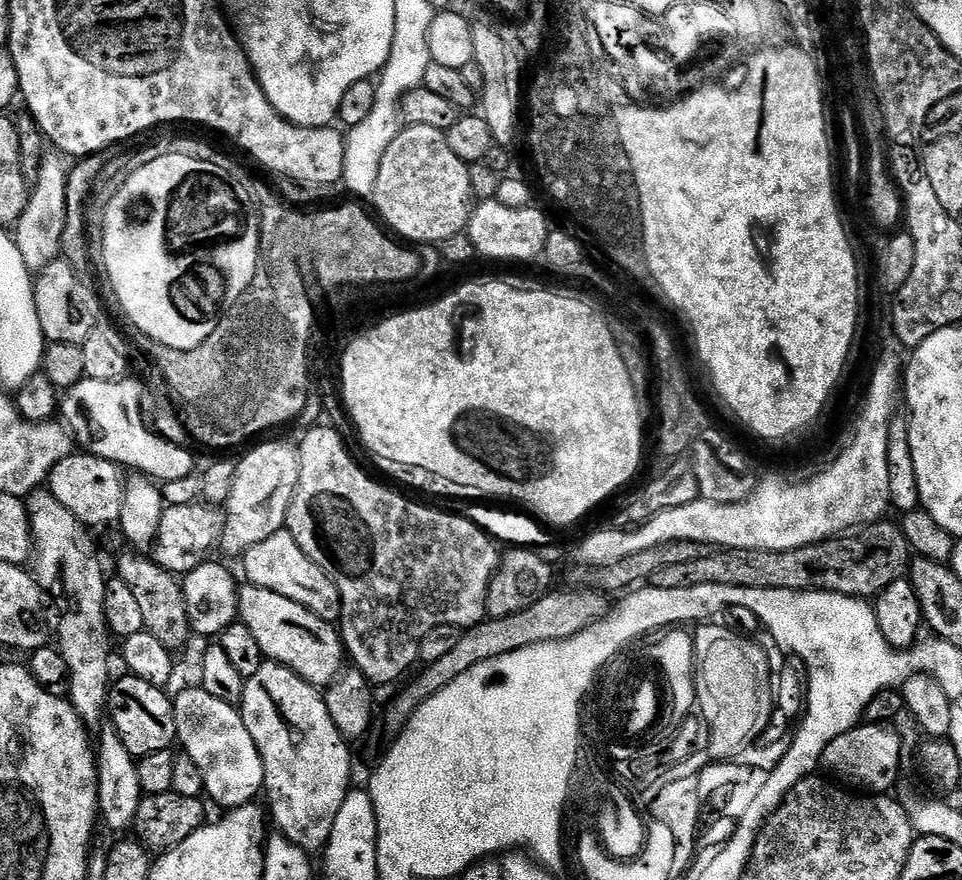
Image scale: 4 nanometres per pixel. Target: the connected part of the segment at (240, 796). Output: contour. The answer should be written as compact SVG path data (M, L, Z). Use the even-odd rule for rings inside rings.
M203 686L175 693L173 704L178 742L201 770L205 793L212 795L213 802L221 804L224 810L253 803L255 796L265 791L264 767L241 709L214 698Z

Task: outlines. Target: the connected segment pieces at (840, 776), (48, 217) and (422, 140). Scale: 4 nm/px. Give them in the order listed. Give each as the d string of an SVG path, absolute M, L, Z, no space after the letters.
M861 722L855 728L834 738L821 754L820 764L841 785L860 794L888 794L897 787L900 775L900 755L904 748L891 723Z
M59 157L45 159L40 165L34 185L29 193L27 208L14 228L14 239L22 260L29 272L39 274L46 266L61 257L63 234L67 223L66 186L68 172L63 168Z
M407 126L398 132L382 154L371 199L376 202L379 219L397 237L436 246L468 227L474 209L472 172L473 169L450 150L445 129Z

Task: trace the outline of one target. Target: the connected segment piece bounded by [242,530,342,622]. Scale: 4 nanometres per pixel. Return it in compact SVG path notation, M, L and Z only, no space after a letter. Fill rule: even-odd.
M281 530L272 534L263 544L255 545L244 553L242 562L244 572L248 575L247 583L274 590L274 594L282 594L282 598L298 602L323 620L336 622L341 619L342 601L335 580L326 570L322 570L322 566L318 566L318 562L308 557L302 546L298 546L292 532Z

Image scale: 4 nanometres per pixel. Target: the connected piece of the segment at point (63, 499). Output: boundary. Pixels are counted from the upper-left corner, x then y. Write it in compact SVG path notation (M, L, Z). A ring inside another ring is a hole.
M73 454L54 466L46 481L54 498L85 526L115 525L120 518L120 504L126 489L126 476L120 465L101 456ZM124 476L125 478L124 478Z

